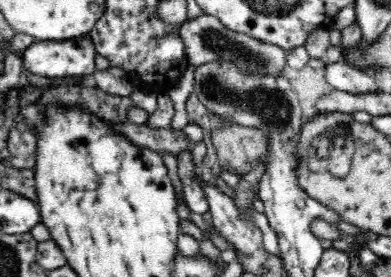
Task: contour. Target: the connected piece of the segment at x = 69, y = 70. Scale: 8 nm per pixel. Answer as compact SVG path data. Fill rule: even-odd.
M89 35L70 40L49 41L36 40L22 53L24 69L49 79L55 77L91 77L95 71L95 57L97 52Z

